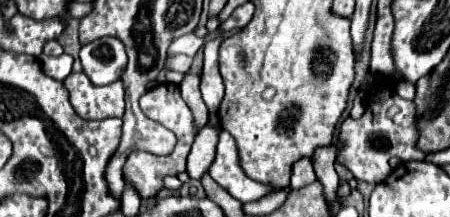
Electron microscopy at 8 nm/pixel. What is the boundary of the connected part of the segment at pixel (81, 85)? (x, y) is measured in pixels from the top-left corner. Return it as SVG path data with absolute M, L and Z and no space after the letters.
M72 73L64 81L70 91L72 107L80 117L108 119L122 117L124 113L124 87L122 81L114 81L106 87L96 87L84 73Z

